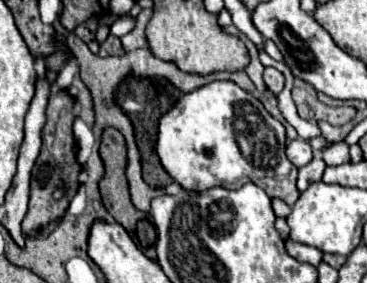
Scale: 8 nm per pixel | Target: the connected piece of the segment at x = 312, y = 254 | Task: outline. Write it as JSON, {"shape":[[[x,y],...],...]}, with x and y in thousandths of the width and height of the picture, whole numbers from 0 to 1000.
{"shape":[[[779,848],[779,883],[796,912],[817,919],[817,926],[839,926],[850,940],[866,940],[877,926],[877,898],[866,876],[850,876],[850,869],[834,869],[834,862],[807,862],[796,848]]]}

